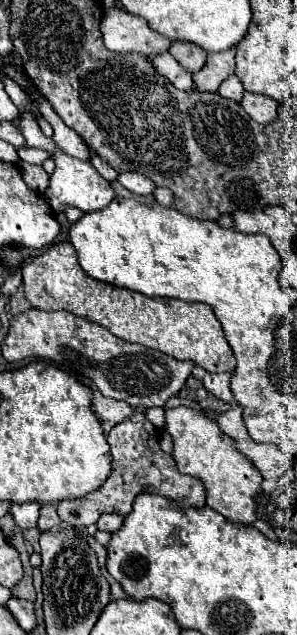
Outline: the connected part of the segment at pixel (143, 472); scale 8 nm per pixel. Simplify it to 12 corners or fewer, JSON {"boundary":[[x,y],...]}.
{"boundary":[[134,412],[108,434],[112,472],[58,504],[84,528],[126,516],[140,492],[204,508],[198,478],[180,474],[150,420]]}

